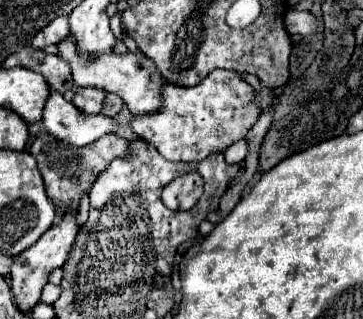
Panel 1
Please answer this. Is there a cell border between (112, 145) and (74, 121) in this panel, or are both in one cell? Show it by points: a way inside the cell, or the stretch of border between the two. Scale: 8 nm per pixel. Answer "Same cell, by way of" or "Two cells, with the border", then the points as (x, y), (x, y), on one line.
Two cells, with the border (44, 132), (63, 143), (75, 147), (84, 147), (94, 143), (102, 136), (116, 134)

